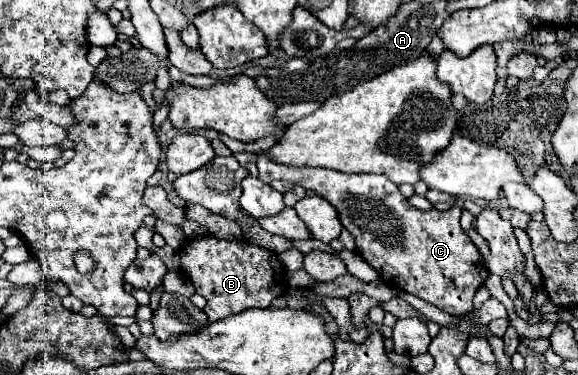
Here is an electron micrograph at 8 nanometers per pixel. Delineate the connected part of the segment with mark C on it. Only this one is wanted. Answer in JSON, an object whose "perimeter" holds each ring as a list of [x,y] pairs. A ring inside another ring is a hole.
{"perimeter":[[[259,154],[257,168],[259,180],[265,184],[271,184],[273,180],[289,180],[333,204],[341,224],[357,242],[357,254],[379,272],[387,286],[419,296],[453,316],[463,316],[473,310],[473,296],[487,280],[489,272],[477,246],[459,224],[461,208],[451,206],[445,212],[423,212],[411,206],[399,192],[399,186],[391,184],[391,180],[381,174],[343,174],[327,168],[293,168],[275,164],[265,154]]]}

